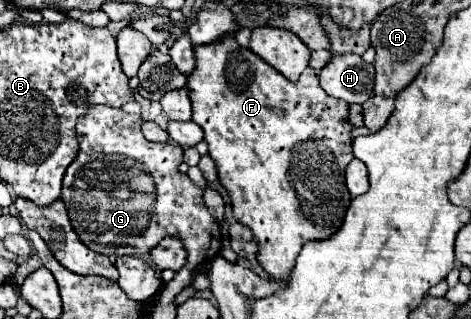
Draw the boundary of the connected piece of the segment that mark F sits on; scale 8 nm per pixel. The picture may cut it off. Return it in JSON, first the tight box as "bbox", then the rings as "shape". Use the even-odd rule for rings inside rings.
{"bbox":[187,34,353,280],"shape":[[[233,34],[217,42],[195,46],[195,68],[187,74],[187,90],[193,106],[193,122],[205,132],[209,156],[217,164],[221,184],[227,188],[233,216],[251,228],[259,242],[257,260],[273,280],[287,280],[301,246],[309,240],[329,238],[343,222],[349,206],[345,168],[353,160],[347,122],[349,104],[335,100],[319,88],[317,74],[307,68],[297,82],[279,76],[265,60],[237,44]]]}

